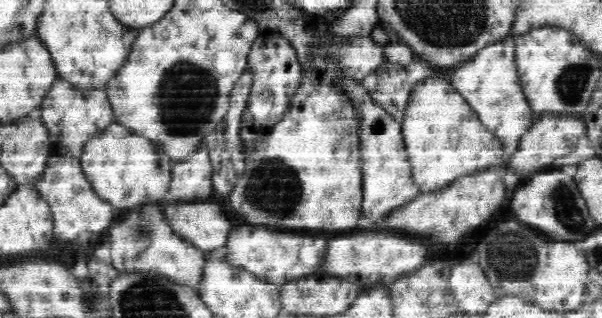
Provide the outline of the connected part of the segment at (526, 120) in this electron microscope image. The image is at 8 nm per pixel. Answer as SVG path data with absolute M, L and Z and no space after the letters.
M508 34L504 39L480 49L472 61L460 65L450 75L452 79L448 79L468 99L482 124L498 138L506 153L514 153L520 147L522 137L532 129L537 118L520 81L515 47L515 36Z

